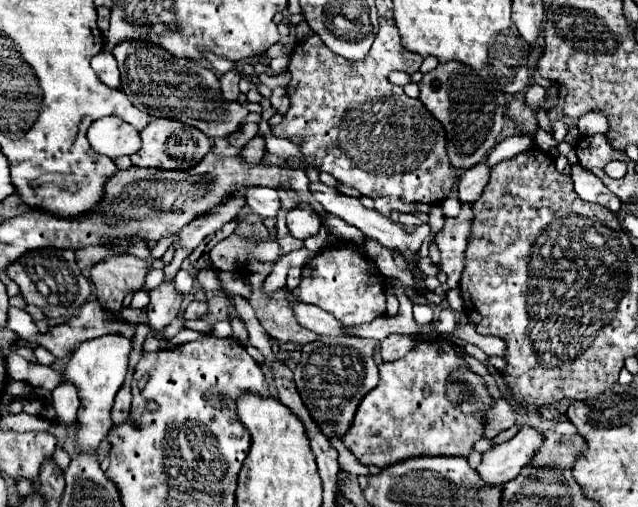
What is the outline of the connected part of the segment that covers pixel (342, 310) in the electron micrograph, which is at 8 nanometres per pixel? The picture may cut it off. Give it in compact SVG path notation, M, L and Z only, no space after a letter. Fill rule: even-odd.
M332 247L324 249L316 259L308 261L302 267L300 285L294 289L296 297L302 303L316 305L332 313L346 327L356 327L372 323L376 317L386 315L386 297L384 297L384 277L378 273L376 265L364 259L352 247Z

